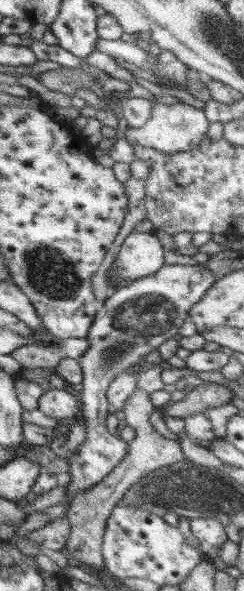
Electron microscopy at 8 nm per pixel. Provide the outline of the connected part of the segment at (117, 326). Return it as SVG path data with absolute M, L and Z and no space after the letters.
M207 263L165 264L153 275L127 281L124 286L117 287L109 294L104 304L98 305L86 336L90 349L82 355L79 363L83 389L80 393L82 397L77 395L82 406L78 422L84 426L86 438L77 448L78 453L74 453L70 459L66 458L69 473L72 474L66 491L66 501L43 511L48 513L51 521L65 514L69 500L73 499L76 493L87 491L87 488L98 484L126 456L126 443L112 436L106 427L111 408L106 396L110 382L122 372L133 372L140 366L145 355L157 350L166 340L178 334L184 321L189 319L190 310L200 302L210 287L215 285L215 274Z

